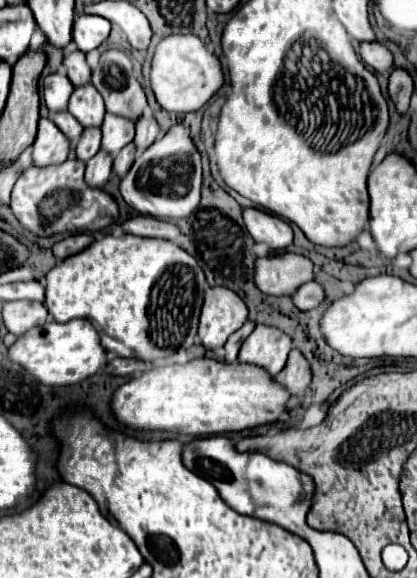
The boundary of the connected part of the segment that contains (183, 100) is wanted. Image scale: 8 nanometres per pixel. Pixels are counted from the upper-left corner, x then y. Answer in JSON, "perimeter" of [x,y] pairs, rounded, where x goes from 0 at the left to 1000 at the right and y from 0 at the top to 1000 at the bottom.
{"perimeter":[[[468,59],[400,62],[372,87],[362,118],[362,149],[376,176],[405,194],[482,190],[511,163],[535,149],[535,121],[525,100],[496,87],[492,73]]]}

